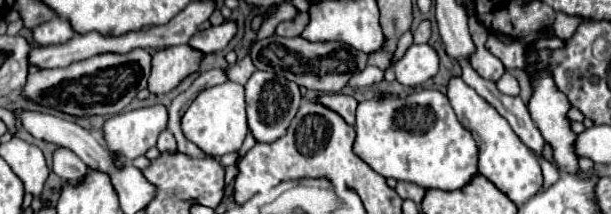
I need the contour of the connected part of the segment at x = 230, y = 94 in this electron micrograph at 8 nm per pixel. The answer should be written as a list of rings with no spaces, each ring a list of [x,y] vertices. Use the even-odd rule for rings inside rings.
[[[226,82],[220,86],[206,88],[204,92],[200,92],[194,98],[194,102],[182,114],[180,128],[182,128],[182,134],[186,136],[186,140],[194,142],[198,148],[202,148],[212,158],[220,158],[228,152],[238,152],[238,148],[242,146],[242,142],[248,134],[244,86],[236,84],[236,82]]]

